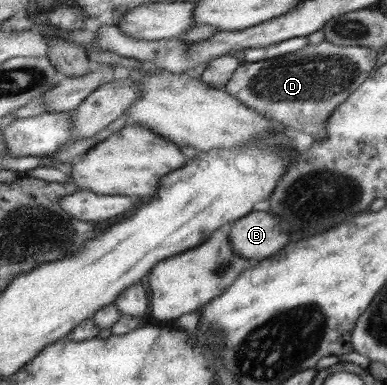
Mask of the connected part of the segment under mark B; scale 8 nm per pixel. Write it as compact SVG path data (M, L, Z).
M251 211L248 215L237 219L234 225L229 227L227 236L231 250L236 255L257 263L260 259L266 259L272 253L276 253L278 249L282 249L284 243L288 241L290 233L284 231L273 215L266 213L266 211Z

